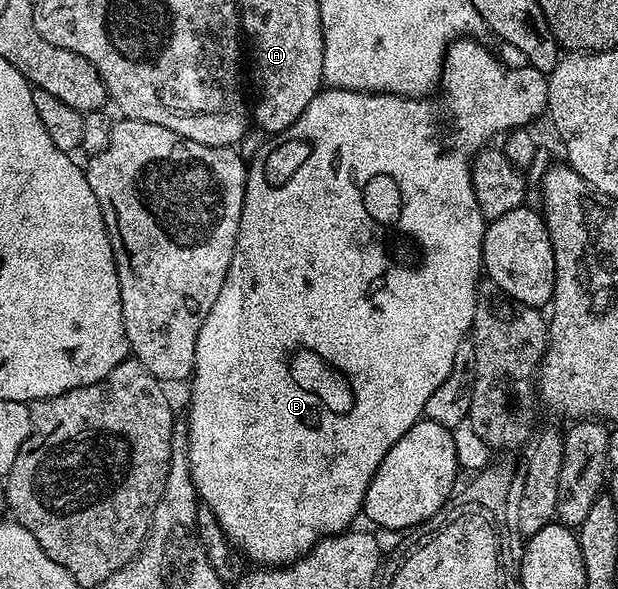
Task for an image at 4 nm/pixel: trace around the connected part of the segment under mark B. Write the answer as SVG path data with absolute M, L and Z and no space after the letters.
M461 39L452 42L448 53L444 57L444 72L442 84L439 86L440 97L433 96L431 99L417 99L414 97L398 97L394 93L359 93L353 89L334 89L331 87L321 88L314 99L302 111L302 115L293 125L286 127L286 131L269 136L256 149L252 161L247 162L248 178L244 188L244 202L242 203L242 219L238 223L238 239L234 247L234 259L230 259L230 267L226 271L226 279L222 283L222 291L218 291L218 299L214 299L214 307L210 307L210 315L202 323L202 331L198 331L198 343L196 344L196 366L192 369L190 386L192 385L192 406L188 409L188 462L190 463L190 475L194 479L196 496L203 504L210 507L212 514L218 519L222 531L229 541L240 550L241 554L249 562L260 567L283 567L291 565L311 553L314 546L321 540L333 537L345 532L351 526L351 521L361 516L364 507L364 496L382 463L386 459L386 451L410 431L417 421L424 417L426 399L450 375L450 367L454 367L454 351L469 336L474 311L478 286L482 280L482 243L484 242L484 227L486 219L478 207L478 199L474 195L472 186L472 158L489 144L488 141L495 133L507 134L513 129L531 126L535 117L544 117L548 108L548 78L537 69L523 67L524 69L507 69L504 65L496 62L496 57L486 49L479 40Z

